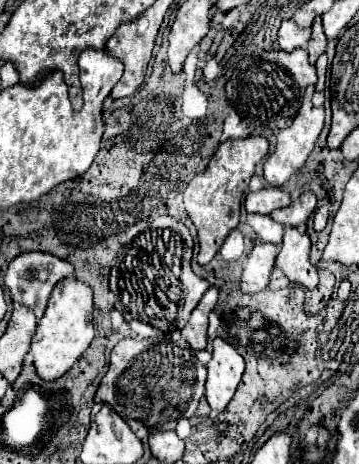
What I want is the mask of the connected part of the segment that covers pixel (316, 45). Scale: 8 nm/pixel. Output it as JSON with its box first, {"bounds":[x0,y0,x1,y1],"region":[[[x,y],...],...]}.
{"bounds":[307,17,327,65],"region":[[[315,17],[311,29],[313,29],[313,35],[311,35],[311,41],[309,41],[307,51],[309,51],[309,63],[315,65],[317,57],[319,57],[321,53],[325,53],[325,45],[327,45],[327,39],[325,39],[325,33],[323,33],[321,17]]]}

